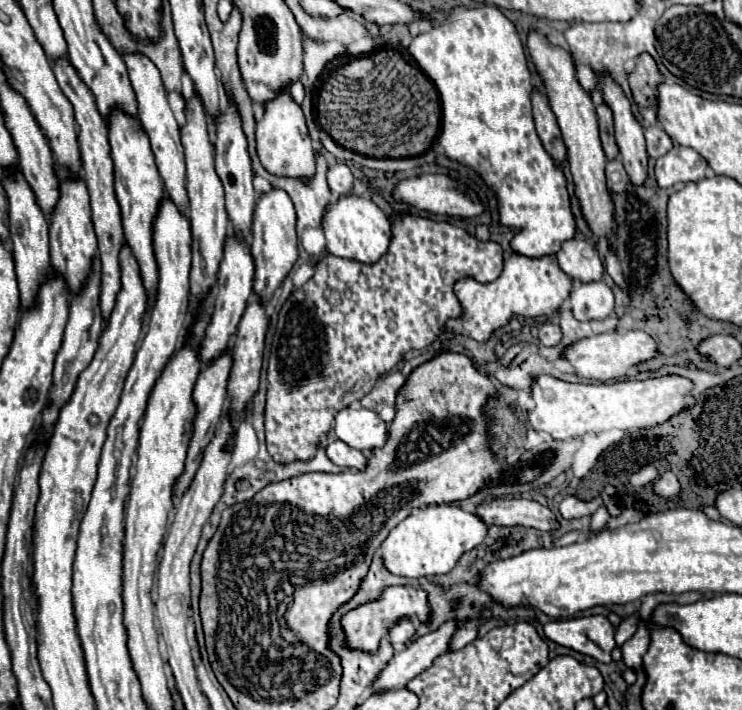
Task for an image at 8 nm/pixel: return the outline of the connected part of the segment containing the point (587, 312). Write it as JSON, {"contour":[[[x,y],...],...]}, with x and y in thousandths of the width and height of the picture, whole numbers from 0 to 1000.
{"contour":[[[815,396],[783,399],[770,410],[767,421],[772,430],[772,444],[780,452],[815,449],[826,441],[826,410]]]}

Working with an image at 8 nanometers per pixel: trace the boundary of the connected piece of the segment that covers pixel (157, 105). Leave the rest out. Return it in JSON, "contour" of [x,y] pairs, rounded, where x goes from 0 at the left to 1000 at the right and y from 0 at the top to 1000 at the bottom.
{"contour":[[[166,77],[166,86],[171,92],[174,100],[174,111],[177,120],[182,125],[185,134],[185,145],[187,145],[187,170],[204,199],[204,210],[212,227],[212,238],[214,246],[222,258],[222,269],[228,275],[228,280],[239,289],[239,294],[244,300],[252,297],[255,289],[255,277],[252,277],[252,266],[249,266],[249,221],[247,221],[247,204],[244,204],[244,190],[241,190],[241,179],[239,170],[230,159],[230,151],[225,145],[225,131],[222,123],[217,117],[217,106],[212,100],[212,94],[195,80],[195,77]]]}

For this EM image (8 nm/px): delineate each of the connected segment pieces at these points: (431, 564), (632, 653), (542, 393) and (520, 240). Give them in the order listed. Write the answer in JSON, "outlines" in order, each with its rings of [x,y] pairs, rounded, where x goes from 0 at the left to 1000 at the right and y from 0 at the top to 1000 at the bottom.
{"outlines":[[[[578,711],[557,720],[549,731],[543,731],[516,762],[513,782],[519,799],[543,813],[584,813],[605,807],[619,785],[627,776],[648,768],[656,754],[656,739],[646,725],[629,723],[616,711]]],[[[864,875],[858,892],[838,910],[840,934],[848,942],[856,945],[856,939],[864,939],[864,928],[867,928],[867,923],[872,917],[872,906],[875,906],[875,886]]],[[[729,528],[718,545],[718,565],[721,576],[710,585],[713,601],[724,607],[740,607],[748,618],[772,618],[783,615],[788,610],[805,610],[805,607],[821,607],[821,604],[850,604],[850,601],[880,601],[888,596],[896,596],[907,585],[912,585],[920,576],[934,573],[937,562],[931,559],[934,551],[934,537],[918,528],[894,528],[894,531],[880,531],[880,534],[867,534],[867,537],[829,537],[829,539],[761,539],[748,531]]],[[[648,7],[646,13],[619,10],[619,13],[613,13],[608,18],[608,24],[597,35],[586,35],[575,46],[562,49],[554,58],[554,63],[551,63],[551,75],[559,80],[559,86],[573,100],[573,106],[586,117],[586,123],[589,123],[589,128],[594,134],[594,159],[597,159],[597,168],[594,168],[594,185],[589,190],[589,201],[594,207],[600,207],[600,221],[602,224],[635,235],[651,252],[651,258],[667,269],[667,277],[673,283],[673,317],[678,317],[678,320],[694,320],[697,323],[697,328],[689,337],[689,351],[694,356],[699,356],[699,359],[708,359],[708,362],[735,362],[735,359],[751,356],[759,339],[775,334],[778,314],[775,314],[775,303],[770,297],[770,280],[767,280],[767,272],[764,272],[764,252],[759,246],[759,238],[751,235],[751,230],[745,227],[745,221],[735,213],[735,207],[732,207],[732,201],[729,201],[729,196],[726,196],[726,190],[721,185],[721,176],[718,176],[716,139],[713,139],[713,134],[716,134],[713,97],[710,97],[710,83],[708,83],[708,75],[705,75],[702,55],[699,55],[697,44],[694,44],[691,32],[675,18],[675,13],[662,10],[662,7]]]]}

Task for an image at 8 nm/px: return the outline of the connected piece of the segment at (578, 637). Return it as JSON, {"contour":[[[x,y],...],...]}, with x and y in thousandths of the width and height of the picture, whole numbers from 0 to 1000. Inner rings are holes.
{"contour":[[[813,866],[778,869],[778,872],[748,872],[735,883],[735,897],[767,911],[772,917],[802,925],[810,934],[823,934],[823,917],[829,911],[829,886]]]}

